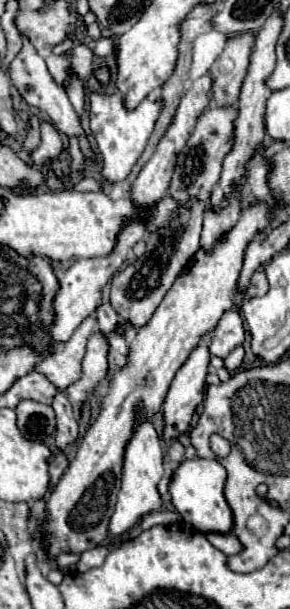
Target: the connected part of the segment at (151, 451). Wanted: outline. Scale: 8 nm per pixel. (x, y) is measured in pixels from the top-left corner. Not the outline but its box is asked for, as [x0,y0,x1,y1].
[109,421,165,535]

